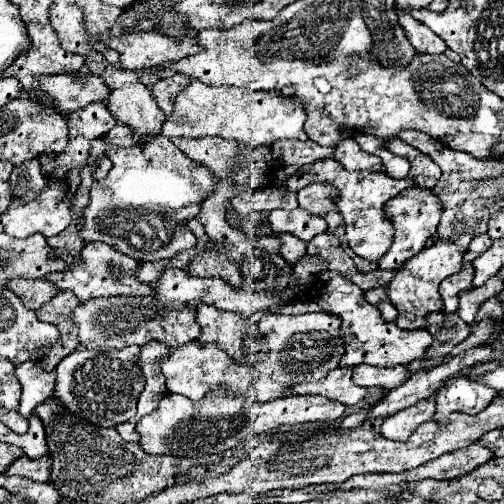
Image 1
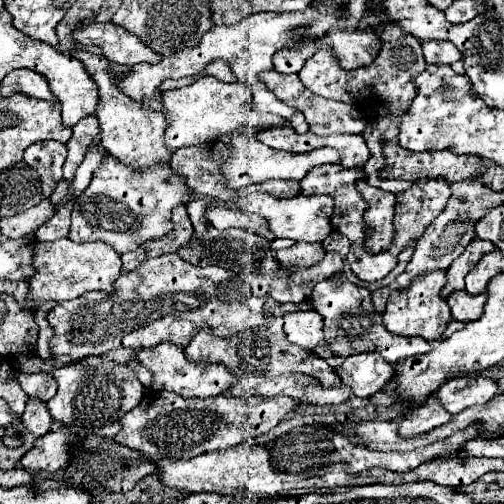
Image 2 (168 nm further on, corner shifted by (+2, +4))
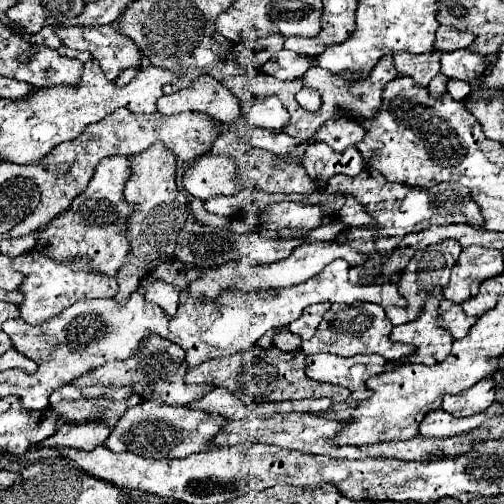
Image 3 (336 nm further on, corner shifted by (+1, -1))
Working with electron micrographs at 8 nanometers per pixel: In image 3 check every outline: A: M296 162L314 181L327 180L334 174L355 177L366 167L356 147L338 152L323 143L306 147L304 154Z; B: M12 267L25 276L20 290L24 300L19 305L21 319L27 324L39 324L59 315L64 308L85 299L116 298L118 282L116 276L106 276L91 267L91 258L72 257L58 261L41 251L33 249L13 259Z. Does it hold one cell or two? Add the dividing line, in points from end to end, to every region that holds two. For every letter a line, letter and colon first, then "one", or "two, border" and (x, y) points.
A: one
B: one

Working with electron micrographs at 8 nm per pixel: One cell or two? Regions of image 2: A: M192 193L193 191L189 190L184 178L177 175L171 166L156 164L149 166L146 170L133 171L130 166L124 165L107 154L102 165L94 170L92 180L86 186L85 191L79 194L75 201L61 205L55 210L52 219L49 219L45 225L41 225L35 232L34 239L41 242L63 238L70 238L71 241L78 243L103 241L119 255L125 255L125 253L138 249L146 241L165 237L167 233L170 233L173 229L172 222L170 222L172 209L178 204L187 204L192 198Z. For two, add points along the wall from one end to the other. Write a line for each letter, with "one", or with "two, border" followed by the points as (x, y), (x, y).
A: two, border (73, 202), (70, 209), (68, 237)

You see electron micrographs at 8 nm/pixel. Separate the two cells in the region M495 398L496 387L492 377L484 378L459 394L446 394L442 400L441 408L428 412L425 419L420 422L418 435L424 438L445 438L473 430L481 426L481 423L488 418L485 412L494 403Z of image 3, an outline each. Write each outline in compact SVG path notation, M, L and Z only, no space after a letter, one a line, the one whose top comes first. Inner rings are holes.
M488 377L459 394L446 394L441 408L452 416L470 417L474 414L485 413L494 403L495 398L495 382L492 377Z
M438 408L428 412L425 419L420 422L418 435L424 438L458 436L481 426L487 418L485 413L474 414L470 417L456 417Z

